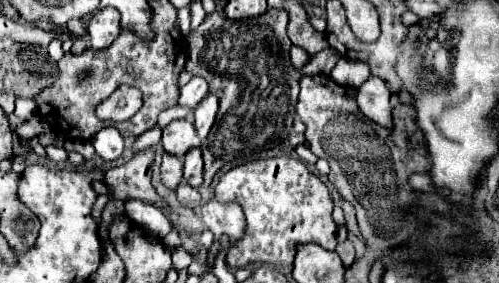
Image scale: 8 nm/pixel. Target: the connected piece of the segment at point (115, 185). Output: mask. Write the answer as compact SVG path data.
M146 148L138 156L134 156L130 162L112 168L104 174L104 186L108 188L108 194L100 194L94 202L92 218L100 226L100 216L102 210L108 202L120 200L120 198L140 198L144 202L160 202L152 188L152 164L154 164L154 154L156 148Z

